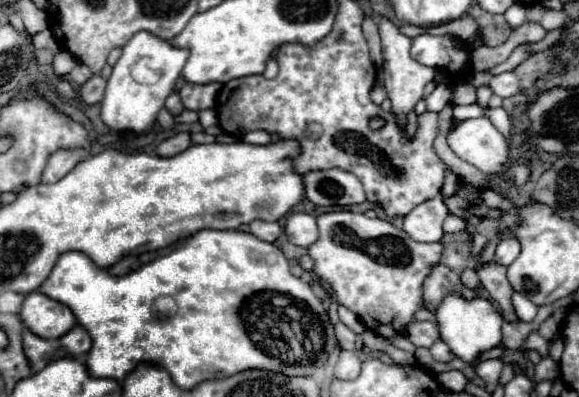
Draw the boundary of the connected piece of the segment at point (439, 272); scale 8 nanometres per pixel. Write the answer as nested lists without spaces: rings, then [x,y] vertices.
[[[437,265],[433,269],[433,273],[425,281],[425,295],[423,295],[425,307],[431,307],[431,311],[435,311],[437,305],[441,303],[443,295],[447,291],[459,287],[459,285],[461,285],[461,279],[459,279],[459,275],[455,271],[451,271],[445,265]]]

